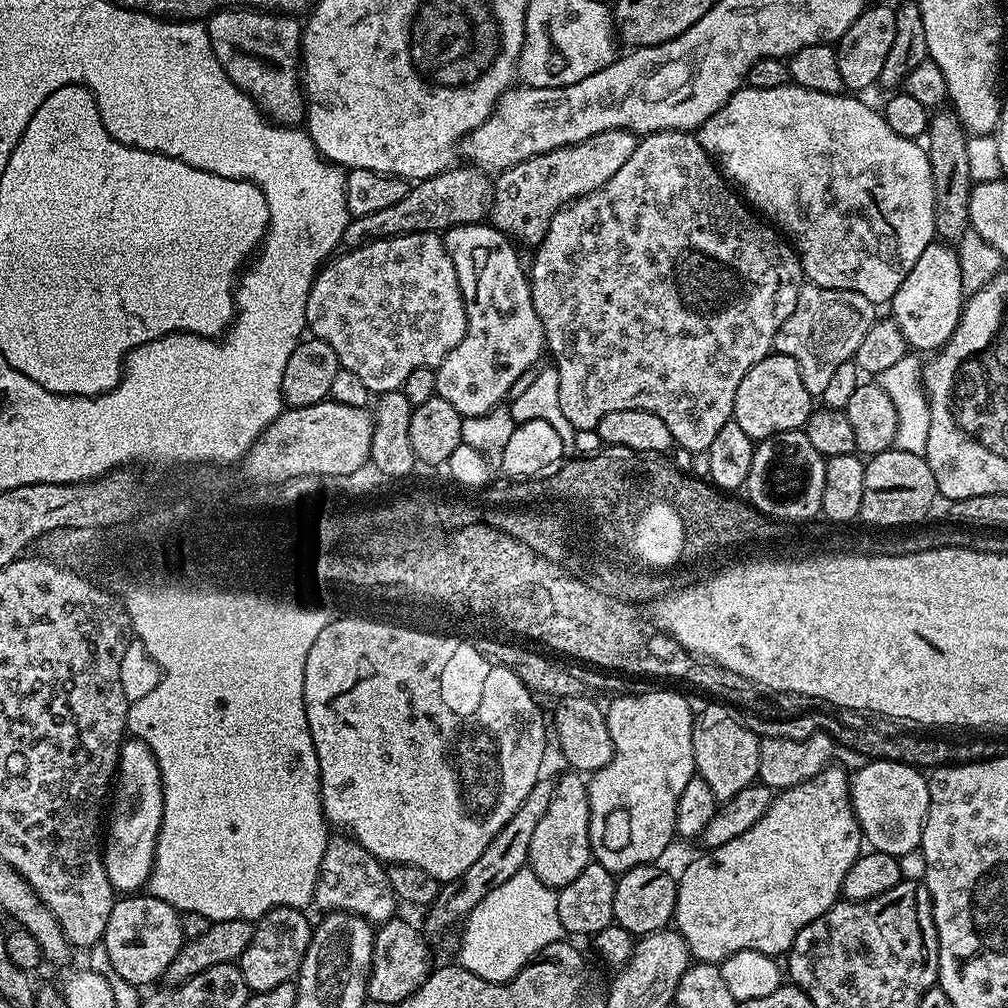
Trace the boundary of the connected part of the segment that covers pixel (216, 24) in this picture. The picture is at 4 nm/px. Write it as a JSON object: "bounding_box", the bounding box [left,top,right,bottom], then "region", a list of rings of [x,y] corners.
{"bounding_box":[206,8,306,126],"region":[[[230,8],[223,12],[216,12],[209,16],[206,21],[206,27],[210,34],[210,46],[214,46],[214,54],[218,58],[218,62],[222,62],[224,72],[242,91],[247,92],[248,96],[260,107],[260,111],[268,117],[269,120],[281,126],[300,126],[306,120],[306,101],[304,99],[304,90],[302,87],[302,24],[297,17],[291,14],[277,14],[275,12],[265,12],[263,10],[245,10],[243,8]]]}

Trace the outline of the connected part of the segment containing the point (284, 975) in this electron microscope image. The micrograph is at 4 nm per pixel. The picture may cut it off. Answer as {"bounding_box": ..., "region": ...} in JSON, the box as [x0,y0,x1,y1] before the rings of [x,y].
{"bounding_box":[238,908,314,993],"region":[[[272,908],[260,917],[256,934],[238,961],[246,986],[253,993],[274,990],[289,983],[299,973],[314,931],[313,921],[308,921],[304,915],[299,908]]]}

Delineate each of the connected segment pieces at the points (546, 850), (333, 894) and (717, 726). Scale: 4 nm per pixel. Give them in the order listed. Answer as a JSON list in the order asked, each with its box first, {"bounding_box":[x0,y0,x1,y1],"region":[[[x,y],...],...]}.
[{"bounding_box":[528,770,594,890],"region":[[[568,770],[555,783],[550,810],[546,810],[542,822],[534,830],[530,844],[528,864],[532,872],[542,878],[548,887],[561,890],[574,882],[582,870],[594,860],[591,842],[591,802],[588,796],[588,780],[579,771]]]},{"bounding_box":[315,834,398,922],"region":[[[336,834],[328,841],[328,848],[324,851],[320,877],[316,883],[315,907],[324,908],[325,913],[352,912],[369,922],[385,922],[397,915],[398,901],[394,890],[390,886],[388,868],[370,850],[362,847],[357,840],[347,834]]]},{"bounding_box":[692,702,760,801],"region":[[[712,702],[703,713],[697,715],[692,731],[696,770],[715,794],[717,801],[732,800],[742,790],[757,783],[760,775],[760,741],[742,721],[736,717],[737,709],[724,702]]]}]

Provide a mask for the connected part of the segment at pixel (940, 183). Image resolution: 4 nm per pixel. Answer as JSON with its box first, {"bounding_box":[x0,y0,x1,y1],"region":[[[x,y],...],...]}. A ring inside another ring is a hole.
{"bounding_box":[926,106,974,242],"region":[[[941,106],[929,115],[926,147],[934,178],[934,226],[937,237],[944,242],[958,242],[970,232],[968,211],[974,181],[970,178],[970,161],[966,151],[968,137],[964,123],[951,107]]]}

